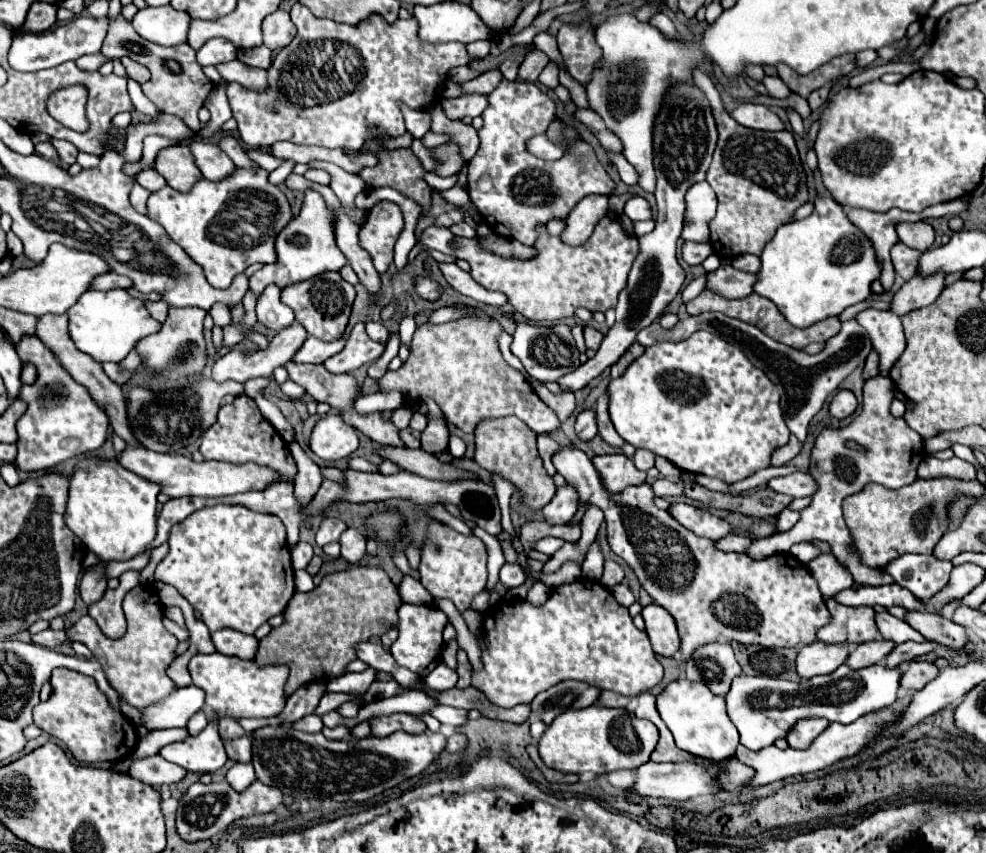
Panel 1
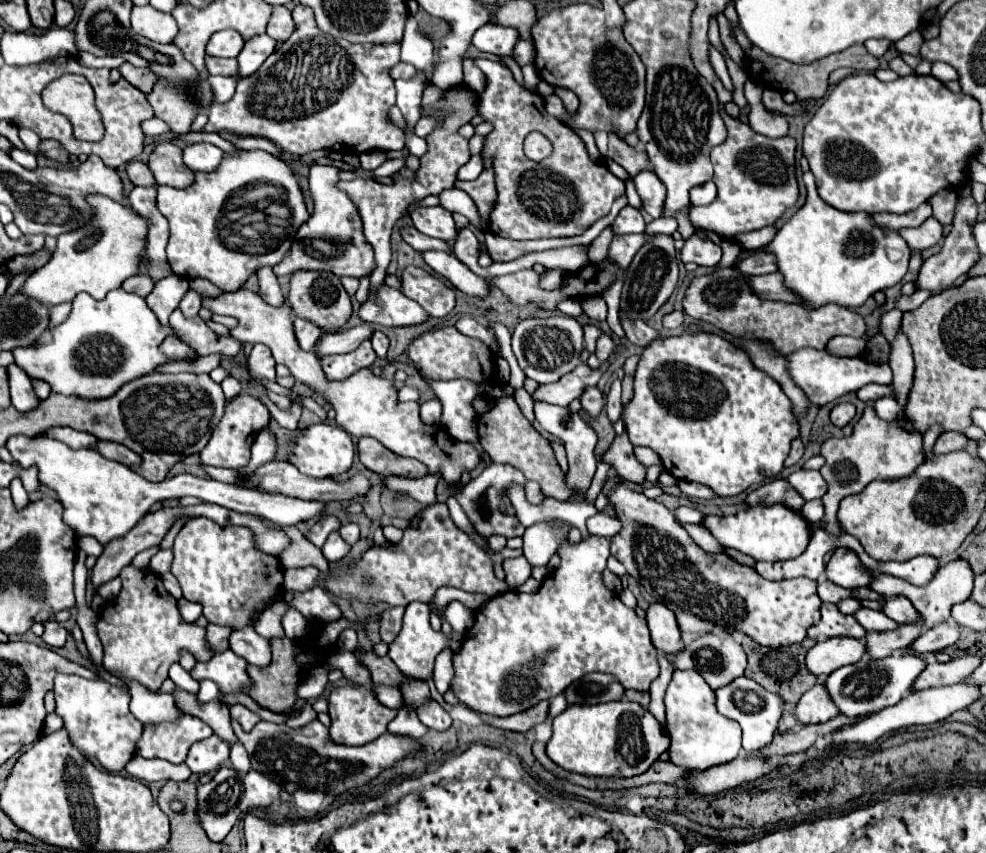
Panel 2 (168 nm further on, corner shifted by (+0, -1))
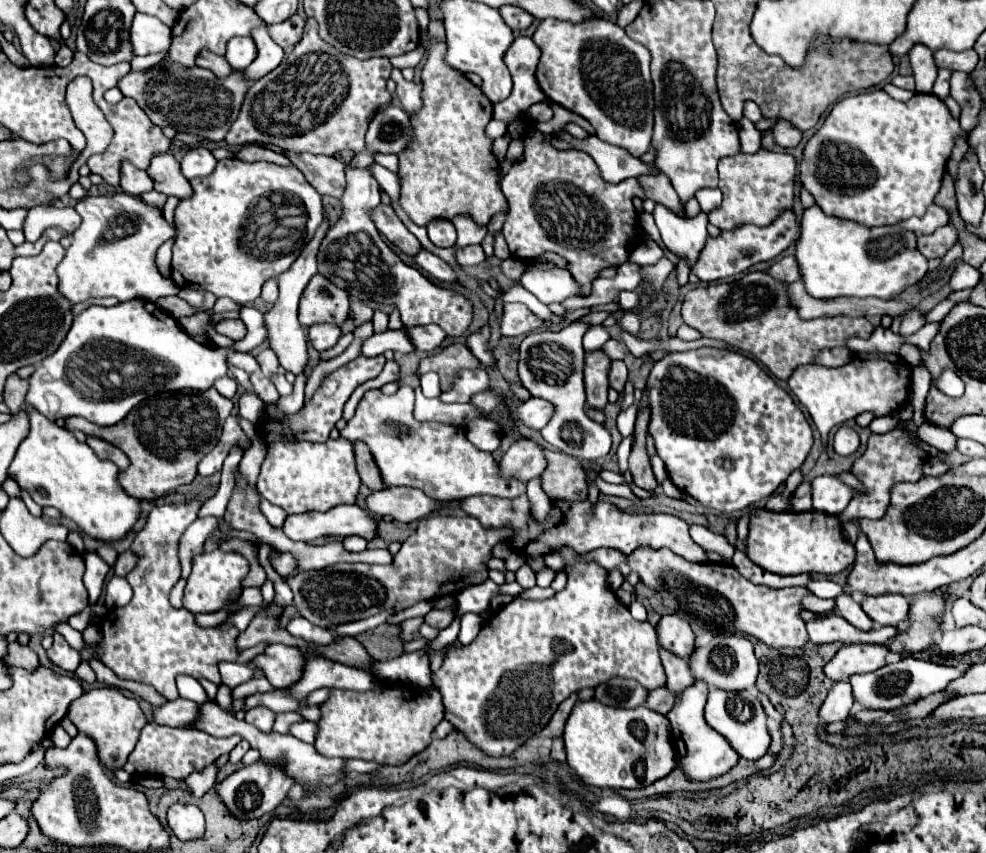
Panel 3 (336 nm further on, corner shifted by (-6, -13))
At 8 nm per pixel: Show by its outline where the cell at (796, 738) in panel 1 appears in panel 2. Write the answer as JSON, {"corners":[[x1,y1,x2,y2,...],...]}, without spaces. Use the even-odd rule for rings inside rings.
{"corners":[[820,678,798,702,796,706,796,720,800,724,820,724,834,716,838,716,840,710,836,704,832,704,832,698,826,690,824,678]]}

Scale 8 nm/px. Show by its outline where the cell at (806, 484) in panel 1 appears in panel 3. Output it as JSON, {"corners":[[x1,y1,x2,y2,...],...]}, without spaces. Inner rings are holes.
{"corners":[[818,476,812,480,812,500,814,510,824,514,838,514,852,500,852,488,834,476]]}

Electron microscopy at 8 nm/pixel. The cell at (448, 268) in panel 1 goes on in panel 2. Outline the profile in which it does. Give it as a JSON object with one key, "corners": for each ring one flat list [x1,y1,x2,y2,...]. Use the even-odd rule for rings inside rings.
{"corners":[[426,250,422,252,424,262,438,272,440,276,448,278,458,290,470,294,470,296,486,296,488,286,486,280,476,276,466,264,462,264,454,254,450,252,436,252,436,250]]}

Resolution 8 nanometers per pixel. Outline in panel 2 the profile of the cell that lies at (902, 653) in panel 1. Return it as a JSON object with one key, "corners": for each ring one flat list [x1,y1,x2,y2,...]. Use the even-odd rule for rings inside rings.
{"corners":[[948,622,938,624,936,628,924,632,916,644,912,644,912,650,916,654,928,654,928,652,940,652,952,644,956,644,956,640,960,638,960,628,958,626,950,626]]}

